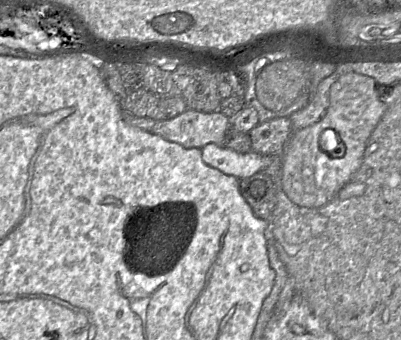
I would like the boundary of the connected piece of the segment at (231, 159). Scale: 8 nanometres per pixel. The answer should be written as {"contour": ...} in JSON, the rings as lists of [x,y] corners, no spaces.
{"contour":[[[209,143],[201,148],[201,152],[207,165],[237,179],[250,177],[261,171],[262,156],[253,150],[240,153]]]}

